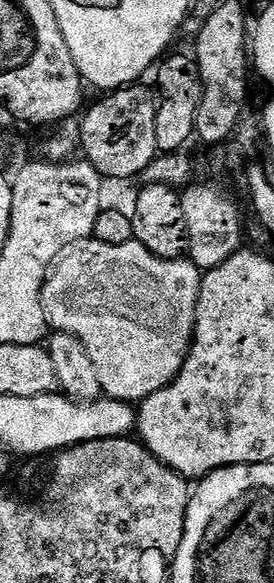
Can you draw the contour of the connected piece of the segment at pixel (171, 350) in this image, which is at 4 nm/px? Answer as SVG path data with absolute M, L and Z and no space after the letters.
M92 237L84 243L74 243L68 247L57 260L55 260L45 284L41 290L41 304L45 314L46 324L54 332L62 335L74 335L87 351L87 357L91 357L91 365L95 365L95 373L99 373L99 385L102 392L110 399L118 399L130 405L140 404L141 400L159 393L159 389L168 387L183 369L185 358L193 344L193 330L195 329L195 317L197 316L197 302L201 292L201 276L203 272L200 267L190 263L188 258L160 259L150 253L142 243L131 242L127 245L103 245L103 241Z

